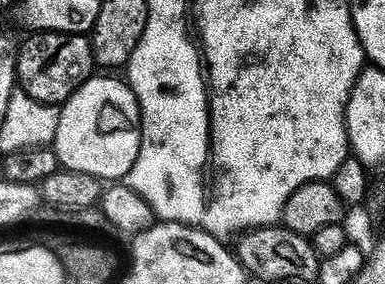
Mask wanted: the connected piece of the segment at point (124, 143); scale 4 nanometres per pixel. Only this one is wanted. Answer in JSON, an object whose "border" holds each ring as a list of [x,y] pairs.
{"border":[[[99,78],[88,79],[85,85],[81,85],[81,89],[73,92],[70,99],[62,104],[53,150],[66,170],[89,173],[104,181],[123,181],[137,161],[143,140],[139,102],[122,78],[119,78],[120,80]]]}

